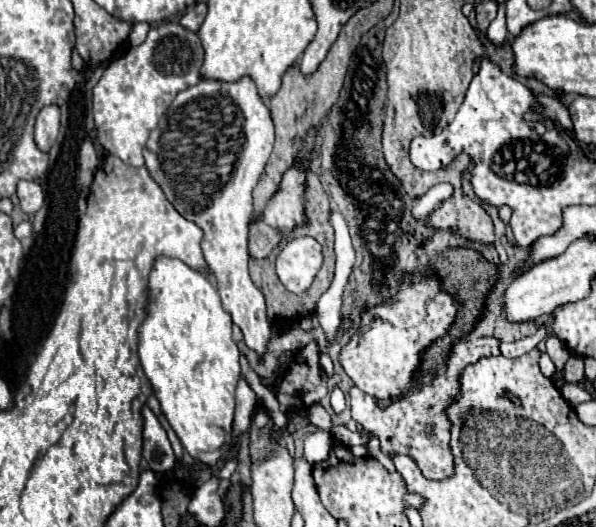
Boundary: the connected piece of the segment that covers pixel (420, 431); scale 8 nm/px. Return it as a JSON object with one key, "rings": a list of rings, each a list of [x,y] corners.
{"rings":[[[478,338],[478,340],[460,340],[454,344],[450,358],[448,358],[448,370],[444,376],[436,376],[430,386],[420,388],[418,392],[404,396],[402,400],[392,402],[388,408],[380,410],[374,396],[364,394],[358,386],[350,388],[350,400],[352,400],[352,420],[358,422],[366,432],[372,432],[380,438],[382,452],[386,456],[390,454],[408,454],[416,460],[422,474],[430,480],[446,478],[454,472],[454,458],[450,454],[450,422],[444,416],[446,404],[452,400],[452,396],[458,392],[458,376],[464,366],[470,362],[480,360],[482,356],[500,354],[498,340],[494,338]]]}

